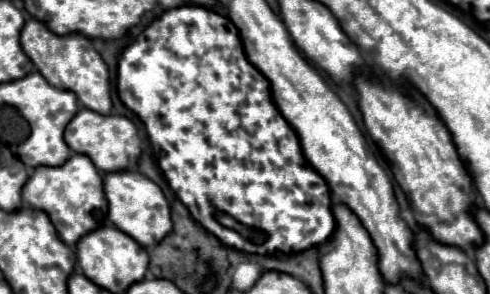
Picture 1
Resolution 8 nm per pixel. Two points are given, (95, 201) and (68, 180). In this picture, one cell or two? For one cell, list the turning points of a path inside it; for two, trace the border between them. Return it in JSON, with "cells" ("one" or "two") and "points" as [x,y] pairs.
{"cells":"one","points":[[84,190]]}

